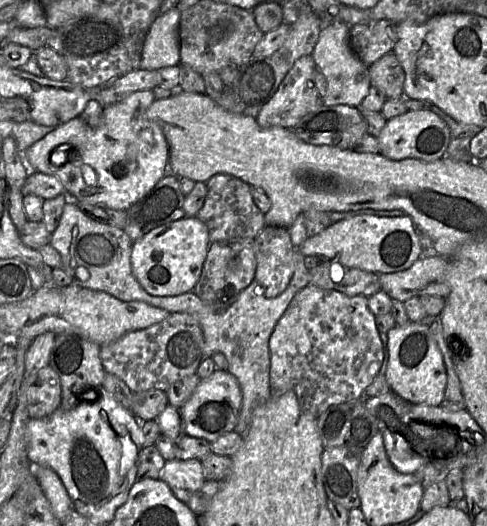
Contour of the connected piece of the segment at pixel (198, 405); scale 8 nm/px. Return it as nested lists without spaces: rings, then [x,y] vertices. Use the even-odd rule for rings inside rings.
[[[216,369],[210,378],[201,380],[191,397],[180,408],[185,420],[185,435],[201,438],[211,444],[235,431],[242,406],[242,392],[237,379],[226,370]]]

